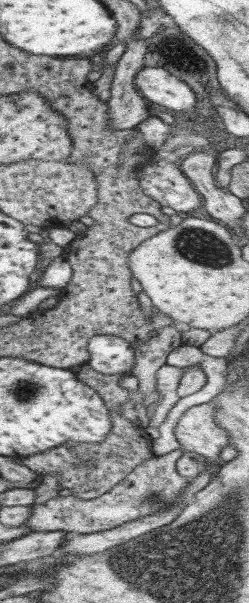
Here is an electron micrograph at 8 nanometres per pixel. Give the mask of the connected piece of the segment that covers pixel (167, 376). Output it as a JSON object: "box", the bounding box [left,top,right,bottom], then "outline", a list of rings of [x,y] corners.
{"box":[147,364,182,429],"outline":[[[164,364],[155,373],[155,391],[162,395],[160,402],[154,407],[153,416],[148,422],[147,428],[157,429],[164,421],[167,413],[179,399],[176,395],[176,387],[182,371],[180,368],[167,366]]]}

